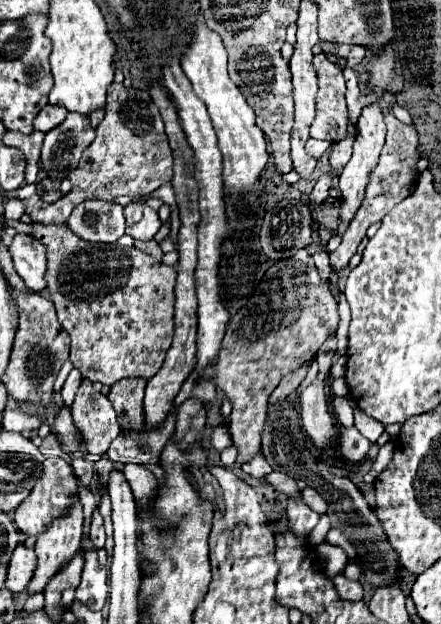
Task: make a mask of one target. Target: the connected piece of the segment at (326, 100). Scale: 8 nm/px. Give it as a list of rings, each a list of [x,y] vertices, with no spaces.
[[[314,60],[320,80],[320,100],[316,102],[316,118],[310,126],[312,138],[340,142],[348,136],[348,108],[346,108],[346,80],[342,68],[328,60]]]

